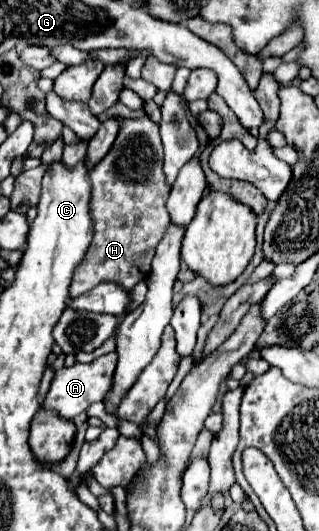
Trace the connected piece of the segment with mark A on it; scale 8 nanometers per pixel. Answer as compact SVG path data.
M110 352L110 354L100 356L98 360L94 360L90 364L76 362L72 368L58 370L54 374L50 390L48 390L48 394L46 394L44 402L42 402L42 408L58 412L58 416L66 418L66 420L72 420L78 414L86 412L86 408L92 402L100 402L106 396L106 392L110 390L110 378L112 378L112 374L116 370L116 362L118 362L118 356L114 352Z

